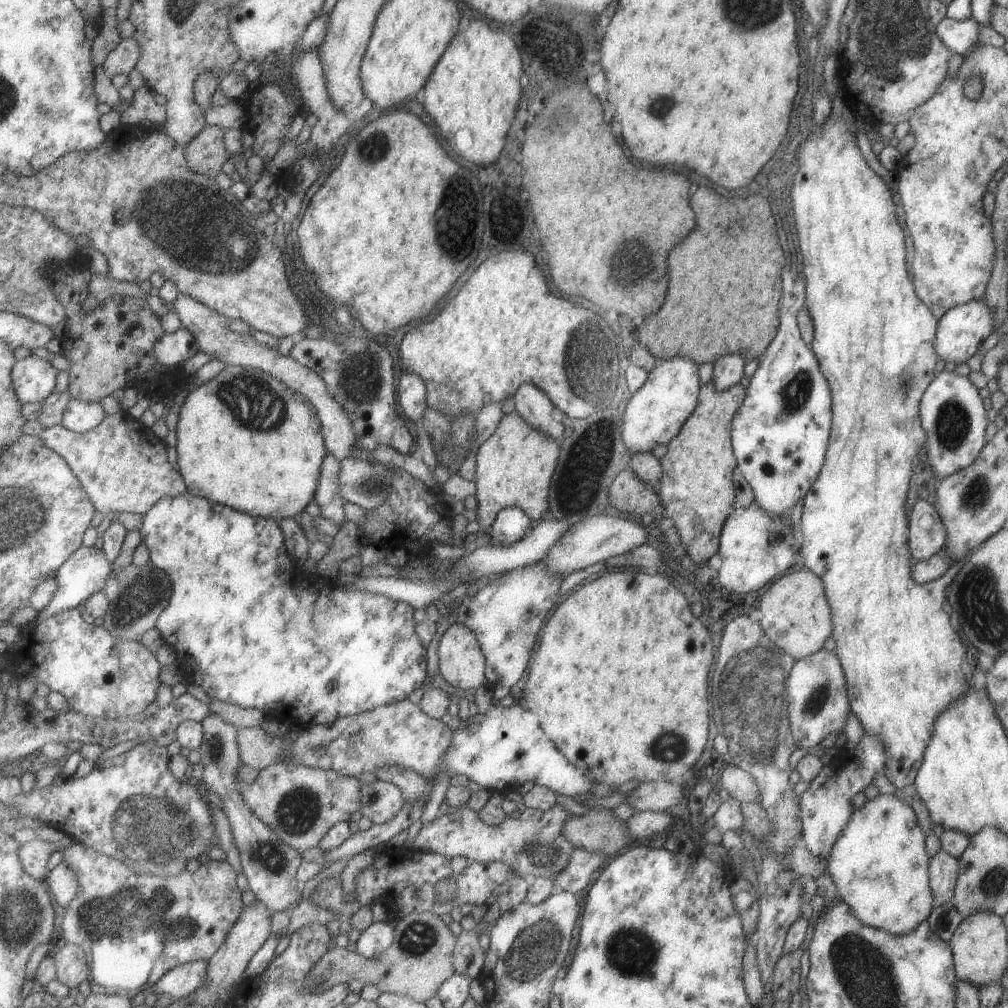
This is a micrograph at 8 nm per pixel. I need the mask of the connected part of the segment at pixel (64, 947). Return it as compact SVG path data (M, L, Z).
M61 943L55 950L58 967L57 979L71 989L78 987L84 980L89 981L90 971L86 951L72 943Z

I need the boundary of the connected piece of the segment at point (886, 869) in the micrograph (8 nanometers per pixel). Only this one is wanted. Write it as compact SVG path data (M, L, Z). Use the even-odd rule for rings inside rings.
M879 794L859 810L854 810L848 826L828 853L826 869L835 884L837 896L847 904L852 916L861 925L880 929L889 935L905 935L925 921L934 908L928 884L928 858L924 850L923 832L913 810L893 795Z

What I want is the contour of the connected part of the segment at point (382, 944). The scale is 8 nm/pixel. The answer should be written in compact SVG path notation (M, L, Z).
M390 919L375 922L361 932L356 952L369 959L381 957L391 947L396 936L395 928L389 923Z

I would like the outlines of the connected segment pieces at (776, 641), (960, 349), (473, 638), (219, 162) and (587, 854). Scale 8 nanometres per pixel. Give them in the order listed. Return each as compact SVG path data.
M804 566L785 572L765 590L759 600L759 612L761 620L758 626L769 643L795 660L822 650L825 640L832 634L830 609L824 596L822 580Z
M984 298L983 301L972 299L948 309L936 321L934 348L938 359L944 360L951 368L963 370L965 362L976 354L987 336L994 332L994 323L993 312L988 308Z
M456 622L443 634L438 646L440 674L453 687L463 691L488 685L486 657L477 636Z
M207 125L204 131L185 148L186 162L192 172L213 179L221 173L223 164L230 157L224 142L227 131L219 126Z
M576 849L568 868L555 878L558 889L584 895L603 870L604 858L600 853Z

